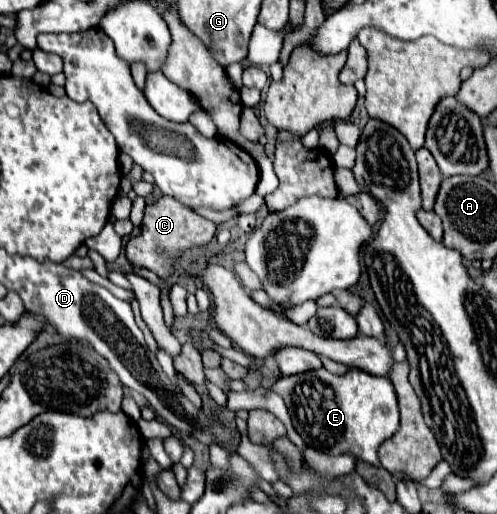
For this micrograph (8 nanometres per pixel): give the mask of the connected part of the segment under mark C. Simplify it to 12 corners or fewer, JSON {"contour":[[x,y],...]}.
{"contour":[[174,198],[146,206],[126,244],[132,266],[170,274],[170,258],[212,240],[218,224]]}

